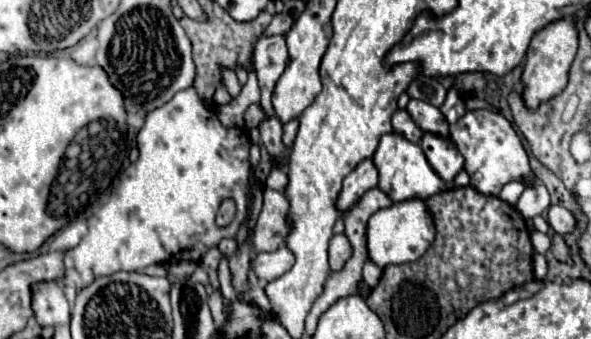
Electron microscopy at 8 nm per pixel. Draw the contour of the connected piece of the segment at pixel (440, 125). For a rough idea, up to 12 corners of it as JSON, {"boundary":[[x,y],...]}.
{"boundary":[[410,100],[406,110],[424,130],[448,138],[444,114],[424,100]]}

